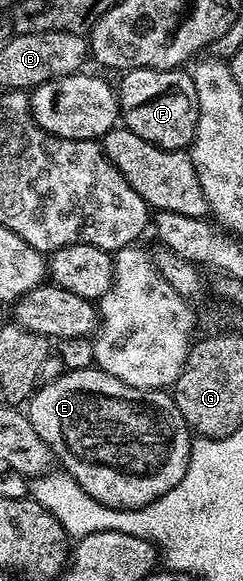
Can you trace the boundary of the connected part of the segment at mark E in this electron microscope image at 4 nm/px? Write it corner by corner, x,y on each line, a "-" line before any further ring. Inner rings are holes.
98,367
72,369
63,372
56,381
40,384
35,392
31,394
25,412
29,420
33,423
37,435
41,435
41,439
45,439
45,443
50,447
54,460
58,464
59,461
63,464
60,465
62,472
69,474
81,488
89,495
93,495
93,499
97,499
114,509
139,509
142,505
148,505
151,501
156,501
158,497
165,495
165,491
173,491
173,487
177,487
177,483
181,483
181,479
187,470
193,434
188,429
185,419
177,407
174,396
170,392
161,389
129,387
129,383
125,383
121,379
109,375
106,371

